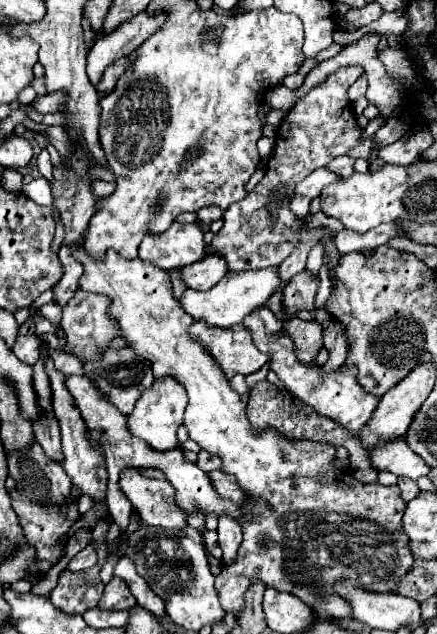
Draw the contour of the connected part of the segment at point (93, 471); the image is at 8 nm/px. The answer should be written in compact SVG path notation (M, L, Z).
M45 357L45 371L49 375L49 383L51 383L51 405L53 405L53 413L59 421L59 429L61 429L61 439L63 439L63 469L65 473L71 477L73 487L77 487L81 493L87 493L95 505L105 501L105 491L107 491L107 469L105 469L105 461L101 459L99 451L93 451L87 437L85 437L85 421L81 419L81 413L75 405L75 399L71 397L71 393L67 391L67 375L57 371L53 365L51 357Z

